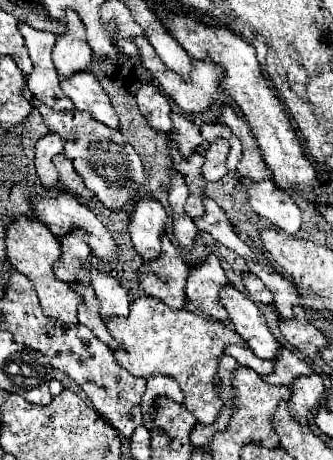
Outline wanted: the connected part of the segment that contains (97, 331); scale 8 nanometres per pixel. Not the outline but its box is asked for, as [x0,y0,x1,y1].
[70,281,118,349]

